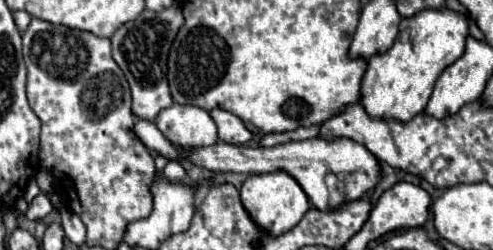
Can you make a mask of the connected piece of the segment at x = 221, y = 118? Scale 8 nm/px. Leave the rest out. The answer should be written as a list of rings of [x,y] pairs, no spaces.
[[[220,108],[212,110],[210,116],[214,118],[214,122],[218,126],[218,138],[222,142],[240,146],[240,144],[248,144],[252,140],[252,132],[246,128],[246,124],[238,116],[234,116],[226,110],[220,110]]]

